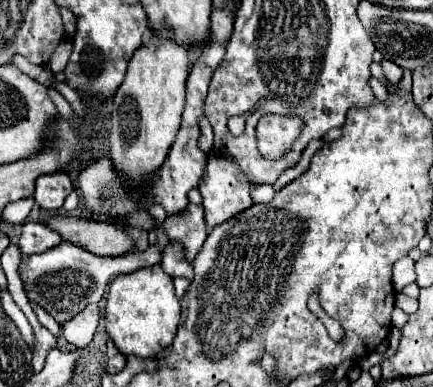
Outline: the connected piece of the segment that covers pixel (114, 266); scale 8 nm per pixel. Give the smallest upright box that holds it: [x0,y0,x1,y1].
[20,230,168,324]

